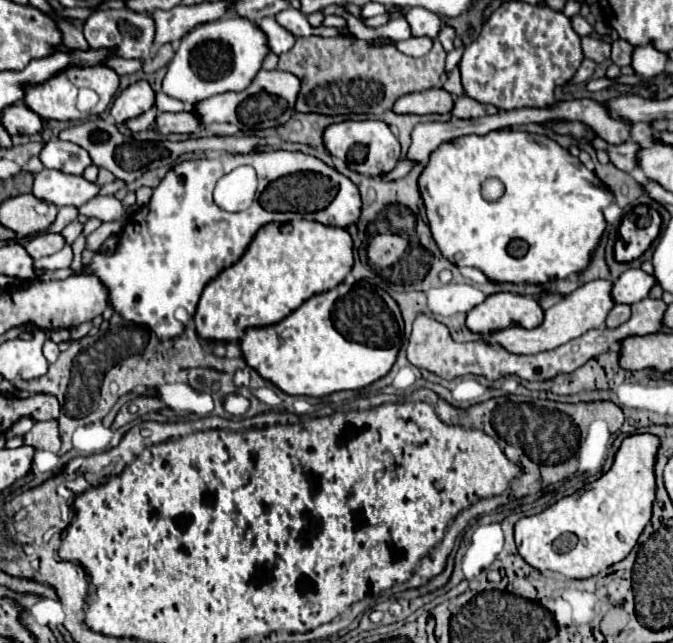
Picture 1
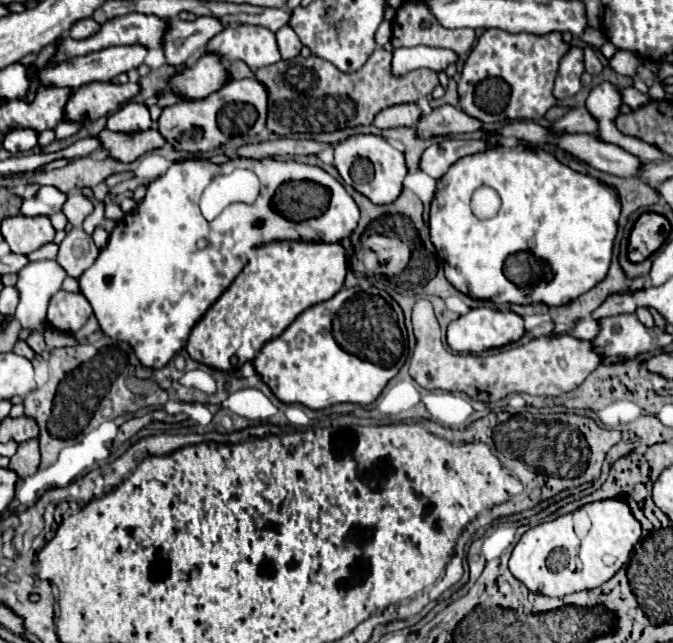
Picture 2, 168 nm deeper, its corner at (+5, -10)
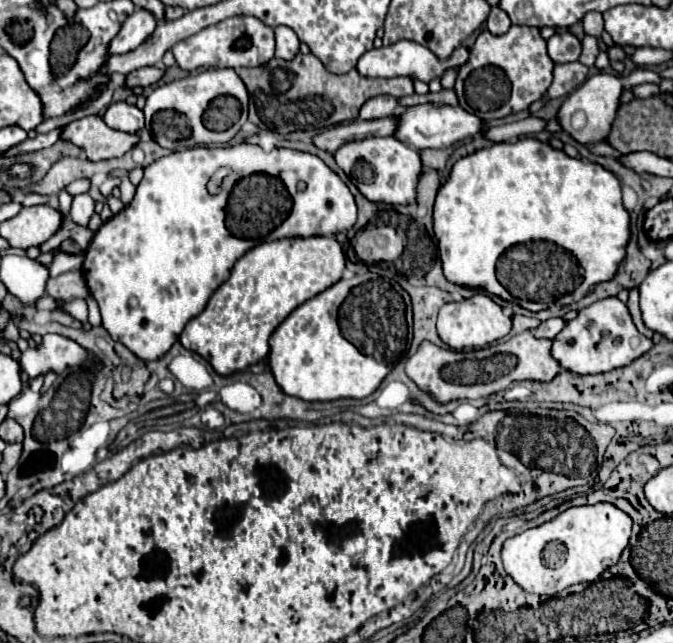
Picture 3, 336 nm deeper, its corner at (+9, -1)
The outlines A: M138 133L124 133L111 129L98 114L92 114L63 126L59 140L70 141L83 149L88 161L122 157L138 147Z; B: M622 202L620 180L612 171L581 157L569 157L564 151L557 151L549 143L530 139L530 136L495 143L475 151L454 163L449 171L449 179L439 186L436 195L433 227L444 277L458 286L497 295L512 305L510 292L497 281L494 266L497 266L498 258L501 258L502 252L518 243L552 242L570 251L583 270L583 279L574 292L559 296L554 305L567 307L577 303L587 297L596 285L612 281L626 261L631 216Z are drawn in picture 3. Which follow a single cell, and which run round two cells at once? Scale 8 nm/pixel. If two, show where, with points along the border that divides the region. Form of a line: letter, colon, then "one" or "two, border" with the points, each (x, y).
A: one
B: one

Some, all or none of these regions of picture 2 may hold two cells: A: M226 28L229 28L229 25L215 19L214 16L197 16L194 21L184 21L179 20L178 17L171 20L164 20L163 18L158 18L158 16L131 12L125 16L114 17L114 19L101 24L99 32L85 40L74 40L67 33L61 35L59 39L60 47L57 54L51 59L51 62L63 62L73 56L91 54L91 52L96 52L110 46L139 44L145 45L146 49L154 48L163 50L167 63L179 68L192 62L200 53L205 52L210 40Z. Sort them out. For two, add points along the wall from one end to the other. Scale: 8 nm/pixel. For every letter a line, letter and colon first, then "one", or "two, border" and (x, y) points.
A: two, border (167, 20), (166, 31), (162, 36), (163, 49)

